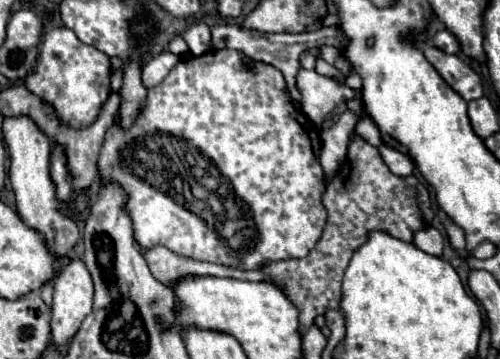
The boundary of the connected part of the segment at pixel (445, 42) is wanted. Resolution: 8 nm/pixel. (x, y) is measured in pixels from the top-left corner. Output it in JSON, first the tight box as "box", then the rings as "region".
{"box":[432,29,460,53],"region":[[[448,29],[438,31],[438,33],[434,35],[434,39],[432,39],[432,45],[436,45],[438,49],[442,49],[442,51],[446,51],[446,53],[458,53],[458,51],[460,51],[460,45],[458,45],[456,37],[454,37]]]}

